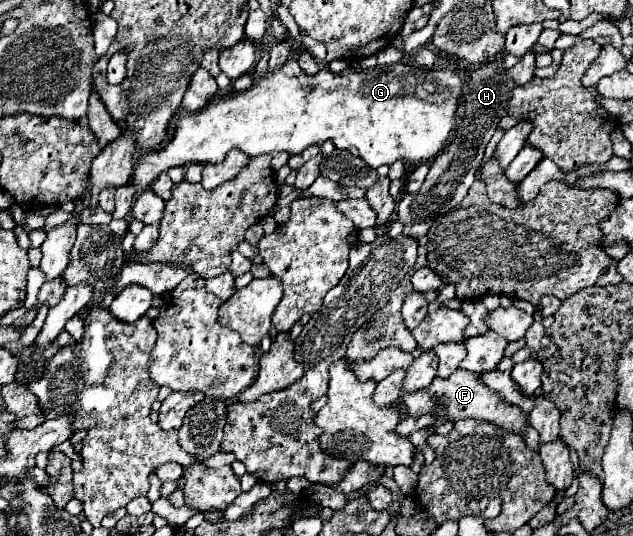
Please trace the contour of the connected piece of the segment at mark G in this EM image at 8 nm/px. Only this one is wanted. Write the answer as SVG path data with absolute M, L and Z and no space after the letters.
M287 60L279 70L275 72L267 72L263 78L255 80L255 84L245 90L245 92L229 92L229 94L223 94L223 96L213 96L201 110L197 112L191 112L191 114L181 114L175 122L175 132L173 132L173 138L159 150L153 150L153 152L145 152L137 166L135 166L135 172L133 172L133 178L131 178L131 186L137 186L137 188L147 188L155 182L155 178L159 178L159 174L167 172L169 168L173 166L185 166L185 164L191 164L191 162L199 162L199 164L217 164L217 162L223 162L223 158L227 156L229 150L233 148L239 148L241 152L249 154L249 156L261 156L261 154L279 154L279 152L287 152L287 154L301 154L305 148L313 146L313 144L323 144L327 140L333 140L333 144L341 150L351 150L355 148L359 152L359 156L371 166L371 168L379 168L381 164L387 164L391 166L393 162L397 160L403 160L403 162L431 162L449 142L449 134L451 134L451 128L453 128L453 122L455 122L455 112L457 112L457 104L459 104L459 96L461 96L461 88L463 82L459 80L459 76L451 70L423 70L423 68L417 68L417 66L409 66L409 64L403 64L403 62L397 62L397 64L391 64L391 66L377 66L373 70L367 70L367 72L359 72L359 70L343 70L341 74L333 74L331 70L319 70L317 74L313 76L307 76L303 74L303 70L299 68L297 60Z

